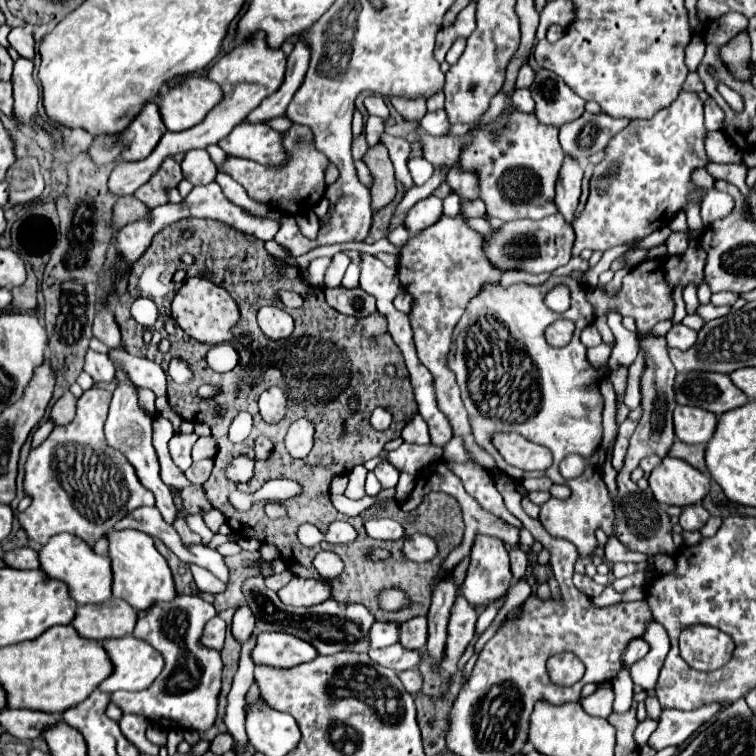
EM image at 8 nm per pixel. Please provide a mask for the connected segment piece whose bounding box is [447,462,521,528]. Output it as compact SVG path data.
M447 462L449 468L453 468L453 472L463 480L463 486L465 490L491 514L495 514L497 518L505 520L507 524L511 526L517 526L521 528L521 522L509 514L509 510L505 508L503 504L503 496L497 492L491 476L489 476L489 470L483 470L479 466L473 466L473 464L457 464L457 462Z

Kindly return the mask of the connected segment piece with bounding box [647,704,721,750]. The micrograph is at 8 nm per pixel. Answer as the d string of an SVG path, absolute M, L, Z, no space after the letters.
M709 704L705 708L697 708L691 712L677 712L677 710L665 712L663 710L659 726L649 736L647 744L653 750L663 750L667 746L679 746L693 732L697 732L703 724L707 724L719 710L721 710L721 704Z

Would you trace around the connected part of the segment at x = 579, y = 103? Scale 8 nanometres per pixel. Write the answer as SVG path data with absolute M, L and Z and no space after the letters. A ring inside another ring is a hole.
M539 70L531 84L531 94L535 100L535 116L545 126L561 128L585 112L585 100L569 90L555 72Z

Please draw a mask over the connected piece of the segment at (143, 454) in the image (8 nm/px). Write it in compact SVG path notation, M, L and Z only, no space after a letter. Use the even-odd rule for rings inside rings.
M117 368L115 370L115 378L117 378L117 388L113 392L113 400L111 400L111 408L109 408L109 418L105 422L105 438L107 444L119 452L125 454L125 458L131 462L131 466L135 468L141 484L153 492L155 496L155 506L159 508L159 512L163 514L163 518L173 524L175 520L175 504L173 504L173 496L167 484L163 484L161 476L159 476L159 460L157 460L157 452L151 444L151 434L153 434L153 418L139 406L139 396L137 396L137 386L129 380L129 376Z

